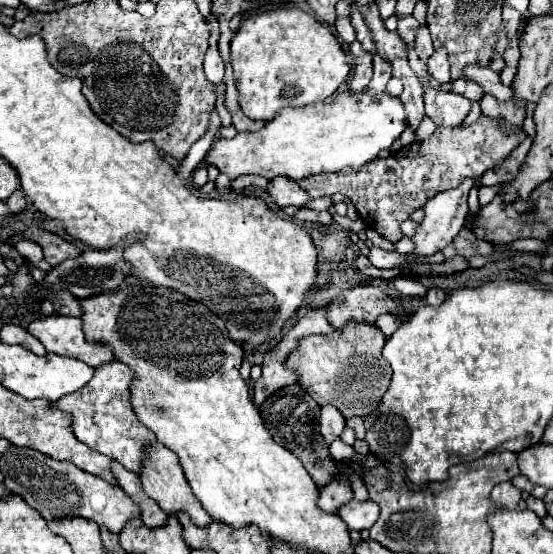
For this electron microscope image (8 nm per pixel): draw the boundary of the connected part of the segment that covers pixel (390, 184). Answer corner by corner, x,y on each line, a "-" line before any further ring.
479,116
479,120
467,128
437,128
429,140
413,142
411,146
405,146
383,160
367,162
361,170
315,174
299,180
299,186
307,190
311,198
341,192
355,204
367,228
377,230
389,242
399,242
403,238
399,226
411,216
411,212
423,208
435,194
451,190
463,178
481,178
487,170
497,168
523,140
523,130
505,132
503,120

